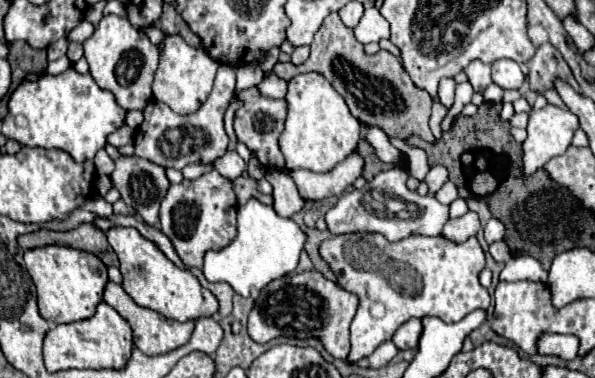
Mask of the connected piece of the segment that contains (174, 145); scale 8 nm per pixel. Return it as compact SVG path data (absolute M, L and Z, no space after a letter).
M222 64L218 68L214 88L198 112L180 116L172 112L164 102L150 100L150 104L144 108L144 122L134 132L134 156L140 156L158 166L176 168L176 170L182 170L190 162L204 162L204 164L216 162L228 150L224 112L234 96L234 88L236 88L234 68Z

